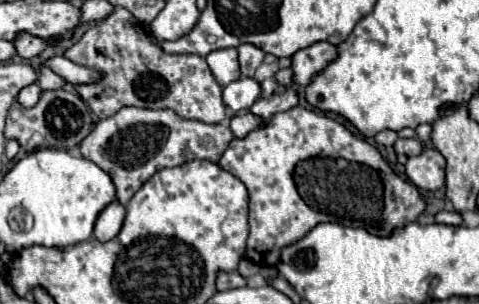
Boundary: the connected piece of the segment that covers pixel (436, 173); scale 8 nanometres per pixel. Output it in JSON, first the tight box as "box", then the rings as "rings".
{"box":[405,145,445,191],"rings":[[[431,145],[415,157],[409,157],[405,163],[405,173],[409,181],[427,191],[437,191],[445,187],[445,157]]]}

